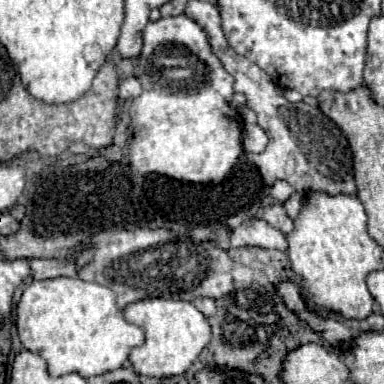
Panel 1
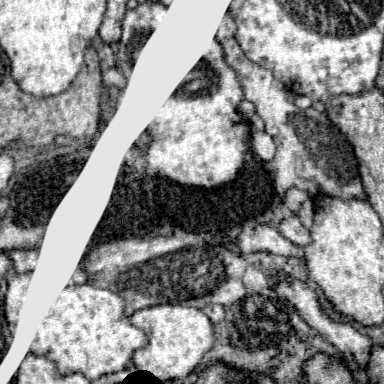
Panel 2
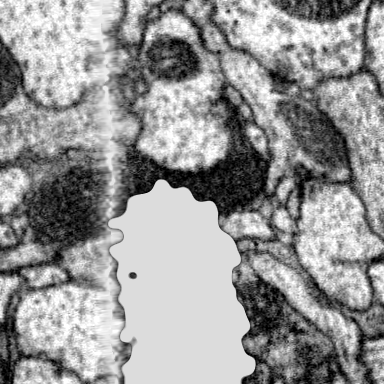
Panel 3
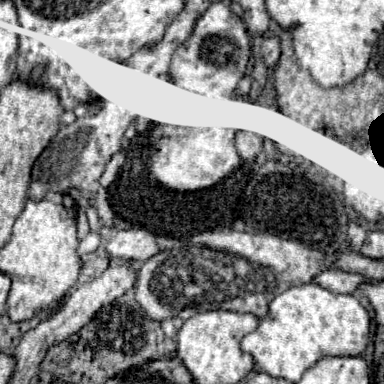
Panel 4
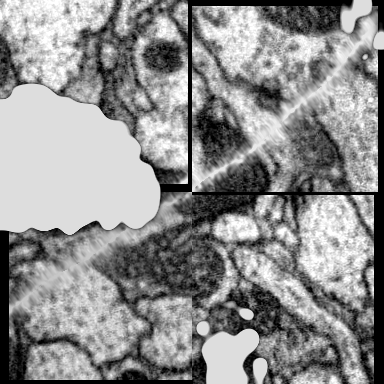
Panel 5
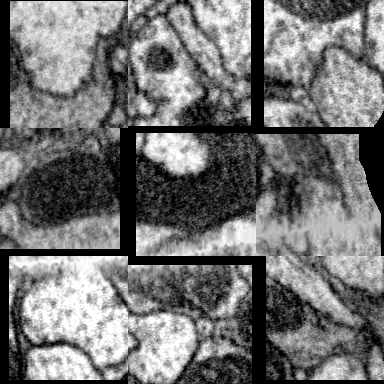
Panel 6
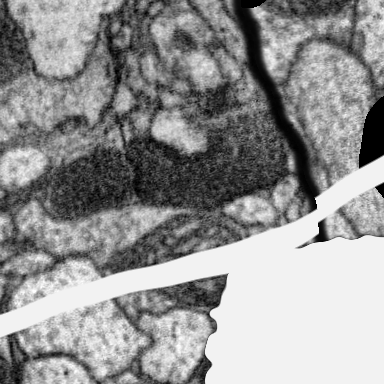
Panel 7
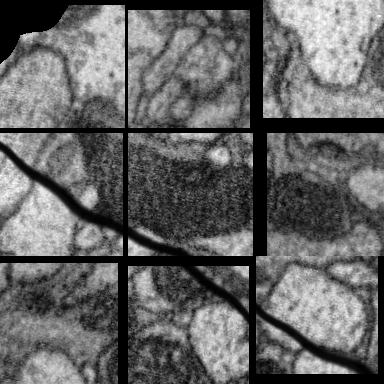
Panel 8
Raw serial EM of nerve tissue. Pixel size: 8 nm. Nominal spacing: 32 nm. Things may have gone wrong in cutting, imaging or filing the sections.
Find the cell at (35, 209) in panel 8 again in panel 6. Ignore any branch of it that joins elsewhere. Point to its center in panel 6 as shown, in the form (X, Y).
(343, 252)

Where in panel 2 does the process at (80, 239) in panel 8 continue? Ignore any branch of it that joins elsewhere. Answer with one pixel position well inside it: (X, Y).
(291, 229)

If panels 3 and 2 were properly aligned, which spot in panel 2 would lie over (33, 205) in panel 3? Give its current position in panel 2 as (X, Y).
(16, 190)

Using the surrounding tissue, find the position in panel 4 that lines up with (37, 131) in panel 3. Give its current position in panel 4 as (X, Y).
(353, 113)

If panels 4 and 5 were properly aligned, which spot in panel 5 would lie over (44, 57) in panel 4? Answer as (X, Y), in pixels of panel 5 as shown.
(327, 63)

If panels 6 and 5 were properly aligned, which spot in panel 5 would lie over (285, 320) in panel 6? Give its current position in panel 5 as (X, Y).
(264, 324)

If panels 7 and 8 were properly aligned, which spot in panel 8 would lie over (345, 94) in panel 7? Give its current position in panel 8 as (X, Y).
(16, 110)

